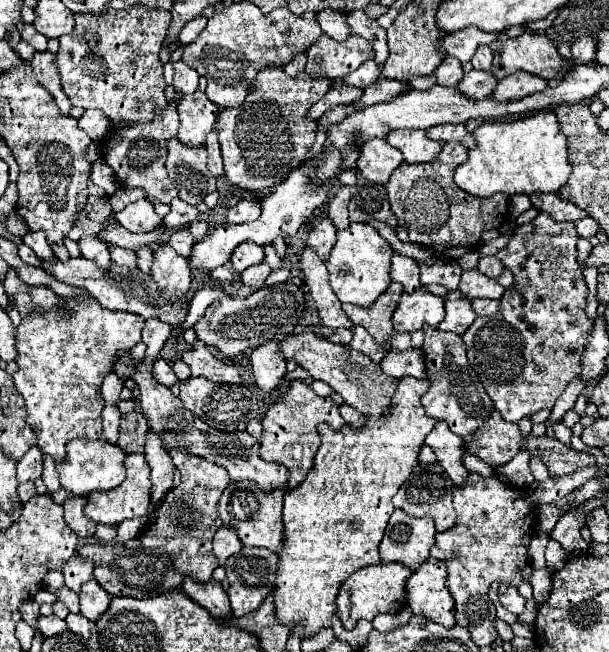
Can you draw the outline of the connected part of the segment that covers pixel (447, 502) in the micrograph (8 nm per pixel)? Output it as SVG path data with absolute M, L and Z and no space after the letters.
M417 465L411 473L411 477L399 487L399 491L393 497L393 505L405 513L409 513L411 517L433 517L435 521L435 529L439 533L453 529L455 527L455 509L453 509L453 483L447 477L447 473L443 473L443 469L439 469L439 465Z

